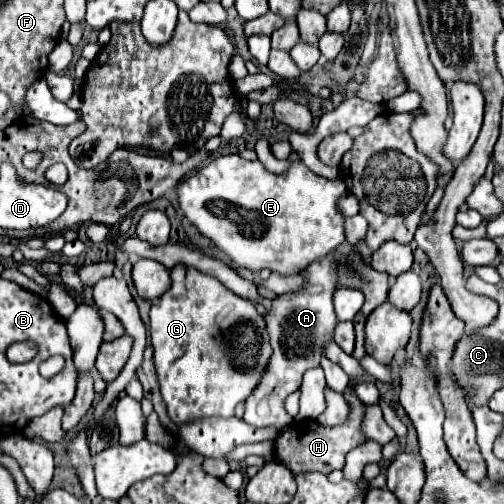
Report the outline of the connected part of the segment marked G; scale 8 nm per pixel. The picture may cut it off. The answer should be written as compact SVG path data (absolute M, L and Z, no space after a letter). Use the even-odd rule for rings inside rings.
M174 265L170 269L170 277L172 277L172 287L150 309L150 337L154 347L154 363L160 381L160 393L168 407L168 413L176 425L208 415L234 415L234 407L240 401L244 401L248 393L252 393L252 389L258 385L262 377L258 369L262 367L264 371L266 361L258 363L256 371L250 373L236 369L228 355L228 345L224 343L224 335L228 335L234 327L244 323L250 323L258 331L264 331L264 319L258 313L258 309L252 305L252 301L236 297L236 293L226 289L216 277L200 273L194 267Z

